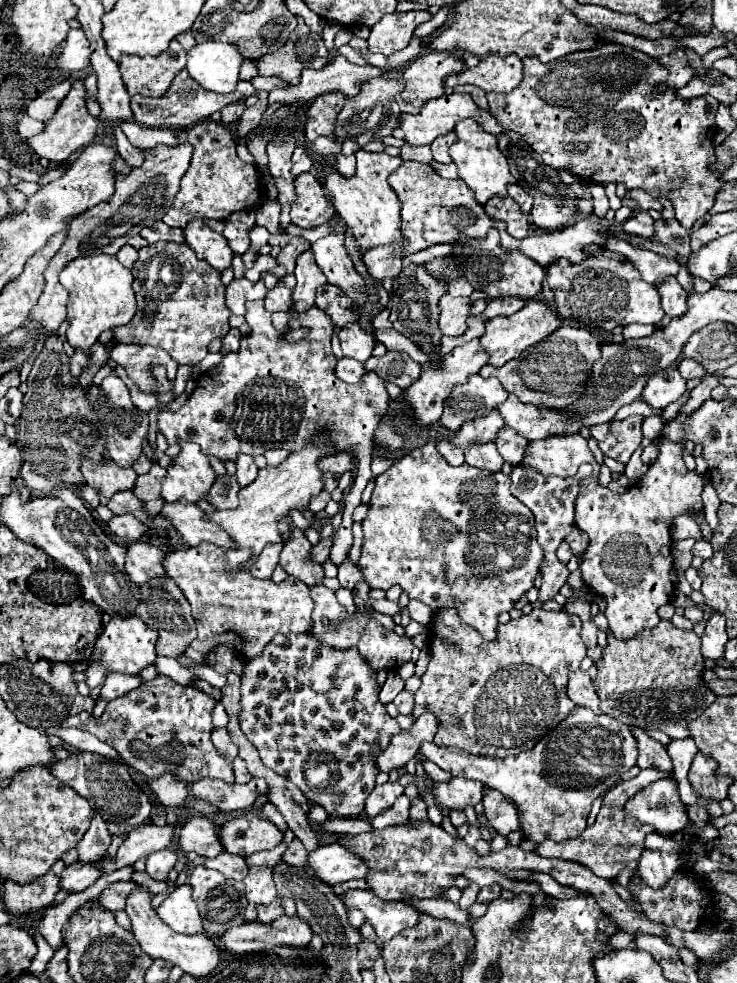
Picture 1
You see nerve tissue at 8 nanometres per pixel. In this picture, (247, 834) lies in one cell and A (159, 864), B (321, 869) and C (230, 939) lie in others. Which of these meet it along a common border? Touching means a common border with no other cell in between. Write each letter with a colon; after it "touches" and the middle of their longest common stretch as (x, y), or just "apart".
A: apart
B: apart
C: apart

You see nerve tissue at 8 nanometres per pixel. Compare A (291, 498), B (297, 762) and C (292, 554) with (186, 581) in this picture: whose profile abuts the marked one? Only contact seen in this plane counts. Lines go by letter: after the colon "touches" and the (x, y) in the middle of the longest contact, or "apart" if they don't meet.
A: touches (247, 560)
B: touches (274, 637)
C: touches (297, 578)

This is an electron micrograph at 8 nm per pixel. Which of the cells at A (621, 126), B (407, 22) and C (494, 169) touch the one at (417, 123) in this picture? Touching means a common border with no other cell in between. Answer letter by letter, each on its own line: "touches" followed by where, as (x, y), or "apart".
A: touches (495, 119)
B: apart
C: touches (477, 123)

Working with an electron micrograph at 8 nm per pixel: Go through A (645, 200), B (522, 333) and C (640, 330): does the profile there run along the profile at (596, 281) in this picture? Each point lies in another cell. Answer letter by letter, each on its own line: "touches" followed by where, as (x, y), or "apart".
A: apart
B: touches (556, 313)
C: touches (639, 323)

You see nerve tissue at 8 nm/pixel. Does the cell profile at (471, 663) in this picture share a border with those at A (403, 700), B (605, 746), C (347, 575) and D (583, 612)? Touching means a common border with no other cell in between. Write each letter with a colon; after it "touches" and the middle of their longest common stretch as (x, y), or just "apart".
A: touches (414, 702)
B: touches (508, 755)
C: apart
D: touches (573, 614)

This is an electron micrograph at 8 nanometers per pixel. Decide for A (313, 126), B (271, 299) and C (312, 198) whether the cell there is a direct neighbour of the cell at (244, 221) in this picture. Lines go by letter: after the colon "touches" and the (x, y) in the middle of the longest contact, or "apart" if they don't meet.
A: apart
B: apart
C: apart

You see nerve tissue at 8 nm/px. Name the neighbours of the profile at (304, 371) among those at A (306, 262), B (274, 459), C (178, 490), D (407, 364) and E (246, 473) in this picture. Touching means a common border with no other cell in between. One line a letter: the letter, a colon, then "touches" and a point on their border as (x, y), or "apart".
A: touches (302, 313)
B: touches (278, 447)
C: touches (188, 441)
D: touches (378, 374)
E: touches (243, 453)

